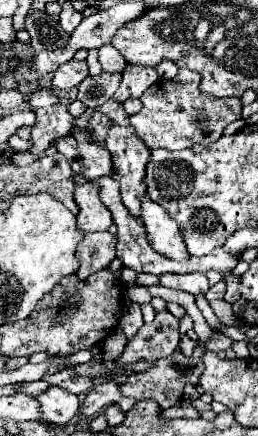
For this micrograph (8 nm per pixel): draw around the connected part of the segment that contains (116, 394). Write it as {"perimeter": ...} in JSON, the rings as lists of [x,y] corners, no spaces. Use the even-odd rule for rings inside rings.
{"perimeter":[[[109,378],[109,380],[103,380],[99,386],[93,386],[91,392],[85,394],[79,412],[85,418],[93,418],[95,414],[99,414],[101,410],[105,410],[107,406],[118,404],[126,414],[133,408],[135,403],[135,399],[124,397],[121,394],[119,382],[115,378]]]}

